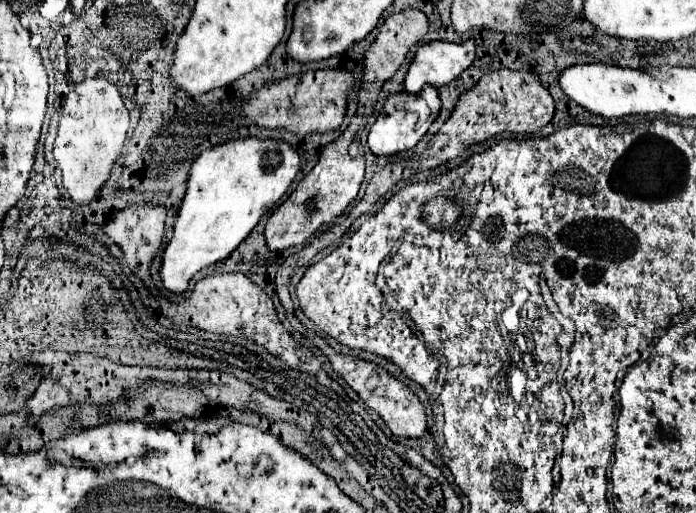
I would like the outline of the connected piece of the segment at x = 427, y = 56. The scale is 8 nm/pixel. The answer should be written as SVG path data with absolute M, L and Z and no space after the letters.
M468 39L464 43L432 41L422 45L408 69L404 89L416 95L426 85L432 85L436 89L448 85L472 65L474 47L474 39Z

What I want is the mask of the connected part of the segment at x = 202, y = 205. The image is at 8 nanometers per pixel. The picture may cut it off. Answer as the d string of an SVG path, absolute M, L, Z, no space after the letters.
M232 139L200 153L190 167L174 233L162 253L160 277L164 289L184 293L200 269L226 259L250 235L260 217L280 201L298 169L298 153L290 145L270 139Z

